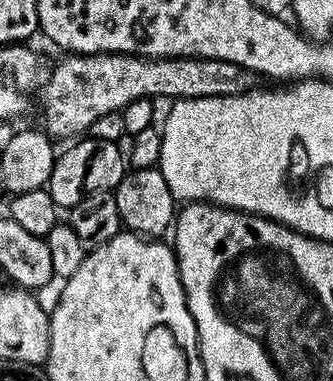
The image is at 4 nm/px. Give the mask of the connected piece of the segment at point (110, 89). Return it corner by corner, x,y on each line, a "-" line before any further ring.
119,52
83,56
66,54
63,60
50,72
50,77
41,85
42,112
46,115
45,131
51,137
70,136
78,138
89,133
92,122
109,112
121,112
128,102
143,98
159,98
170,96
174,100
195,100
201,96
235,96
251,91
256,84
255,73
244,66
236,66
236,62
220,62
220,58
200,60
197,56
175,56
168,60
151,60
144,56
125,56

